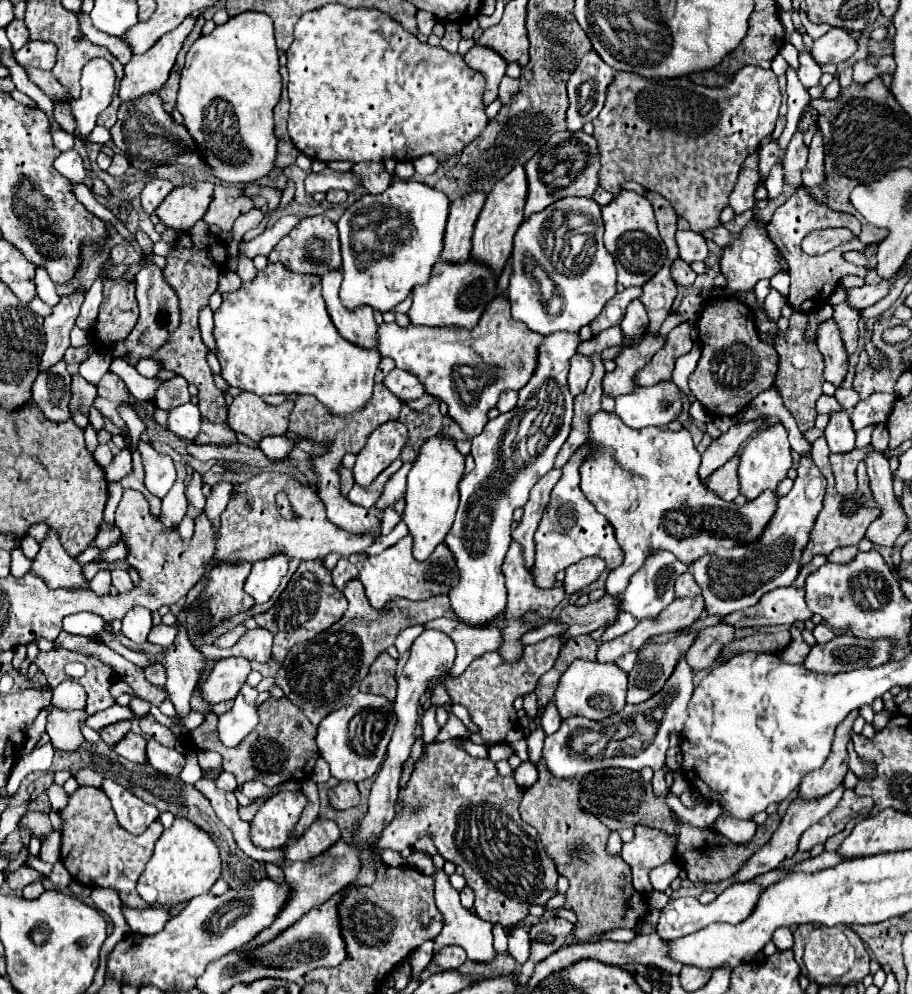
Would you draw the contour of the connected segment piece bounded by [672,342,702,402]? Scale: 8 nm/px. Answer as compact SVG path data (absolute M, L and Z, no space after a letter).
M694 342L694 348L692 348L688 354L684 354L682 358L678 358L676 368L674 368L674 374L672 374L672 380L688 394L690 402L692 402L694 398L692 398L692 394L690 394L690 390L688 390L686 380L688 380L690 372L696 368L696 362L698 362L698 358L700 358L700 350L702 350L702 348L700 348L700 342Z

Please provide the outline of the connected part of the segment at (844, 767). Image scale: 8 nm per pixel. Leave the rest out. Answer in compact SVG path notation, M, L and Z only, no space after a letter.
M854 710L846 716L846 720L842 720L842 724L838 726L838 732L836 732L828 760L824 762L822 768L810 772L802 780L802 784L800 784L800 796L802 798L824 796L824 794L832 792L838 784L842 784L842 780L848 772L848 750L846 750L846 746L852 738L852 724L858 716L860 716L860 712Z

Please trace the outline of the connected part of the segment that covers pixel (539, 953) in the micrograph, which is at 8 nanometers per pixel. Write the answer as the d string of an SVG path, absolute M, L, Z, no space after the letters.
M550 918L550 920L542 920L542 922L534 924L530 928L530 940L532 940L530 958L522 964L522 970L520 970L522 976L530 976L530 972L534 970L534 964L538 960L544 960L546 956L550 956L552 952L562 948L568 942L572 928L574 928L574 924L564 918Z

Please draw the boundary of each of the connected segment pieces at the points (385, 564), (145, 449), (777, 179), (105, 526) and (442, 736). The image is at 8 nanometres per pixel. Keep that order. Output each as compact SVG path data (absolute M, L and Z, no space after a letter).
M408 534L394 546L386 548L382 554L368 556L368 560L364 562L364 568L360 570L360 580L364 584L370 604L374 604L374 608L382 608L394 596L408 598L408 600L426 600L426 598L438 596L438 594L448 596L450 590L458 584L460 574L456 568L456 558L452 556L452 552L446 544L438 544L436 550L422 562L412 556L412 544L414 544L414 540Z
M140 442L138 450L142 454L142 462L144 462L144 484L146 488L158 496L164 498L172 484L176 482L176 470L174 470L174 460L168 454L160 454L156 452L150 444Z
M774 168L774 172L770 172L770 178L764 182L764 186L768 190L768 200L778 198L782 194L782 188L784 188L784 184L782 184L782 170Z
M102 522L100 526L102 526L102 528L98 530L98 536L96 536L96 540L94 540L94 546L96 546L98 550L106 550L106 548L110 548L112 544L116 544L118 540L122 540L122 532L118 532L118 528L116 528L114 524Z
M444 705L448 714L450 714L450 718L448 718L448 722L446 722L446 726L438 732L438 736L436 736L436 742L444 742L444 740L450 740L450 738L456 738L456 736L460 736L460 738L468 738L468 728L456 718L456 716L451 712L451 705Z

